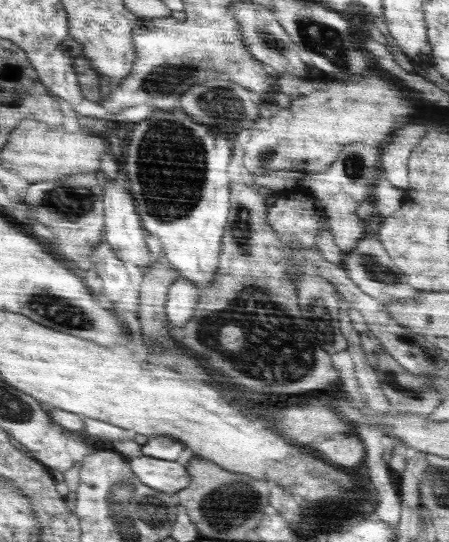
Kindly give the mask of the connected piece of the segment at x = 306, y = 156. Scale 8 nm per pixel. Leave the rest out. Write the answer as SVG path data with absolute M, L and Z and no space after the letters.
M383 73L382 76L364 76L364 80L359 80L358 82L346 82L345 84L334 84L332 88L324 88L322 92L313 92L310 94L308 92L308 96L302 96L302 98L298 98L298 100L292 100L289 108L278 108L276 110L276 114L272 112L272 118L267 118L270 125L268 126L268 130L261 130L257 127L252 128L252 130L258 130L258 134L254 134L248 142L246 142L246 148L244 148L244 168L246 170L250 170L251 174L259 174L268 172L276 172L277 170L290 170L290 171L300 171L307 170L311 173L316 172L324 172L328 167L330 167L334 161L341 154L341 150L345 148L346 145L350 145L353 142L365 142L365 143L377 143L378 141L383 141L386 138L386 134L390 134L390 132L394 132L394 122L398 120L398 118L402 118L402 116L408 116L408 114L412 114L414 112L414 102L410 102L410 100L402 100L404 96L400 96L400 90L396 88L396 80L390 80L390 78L384 78L384 76L388 76L388 74Z

